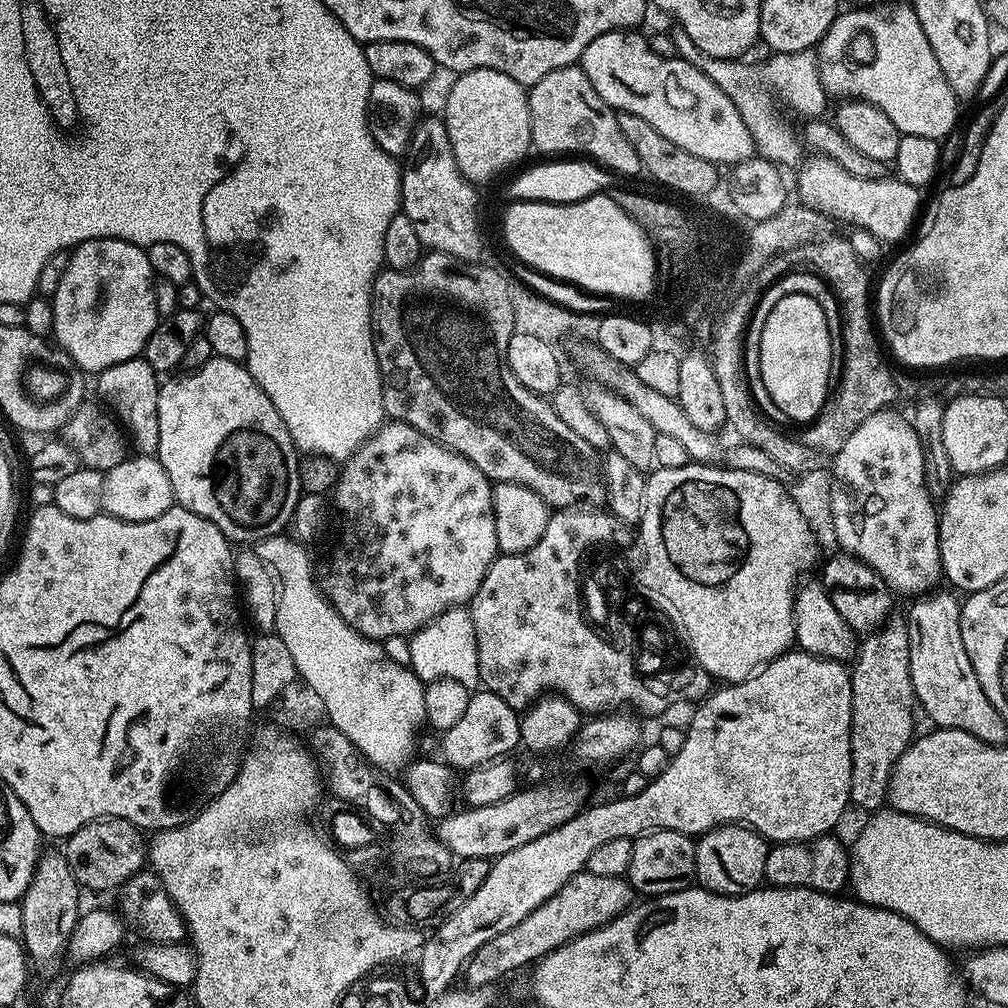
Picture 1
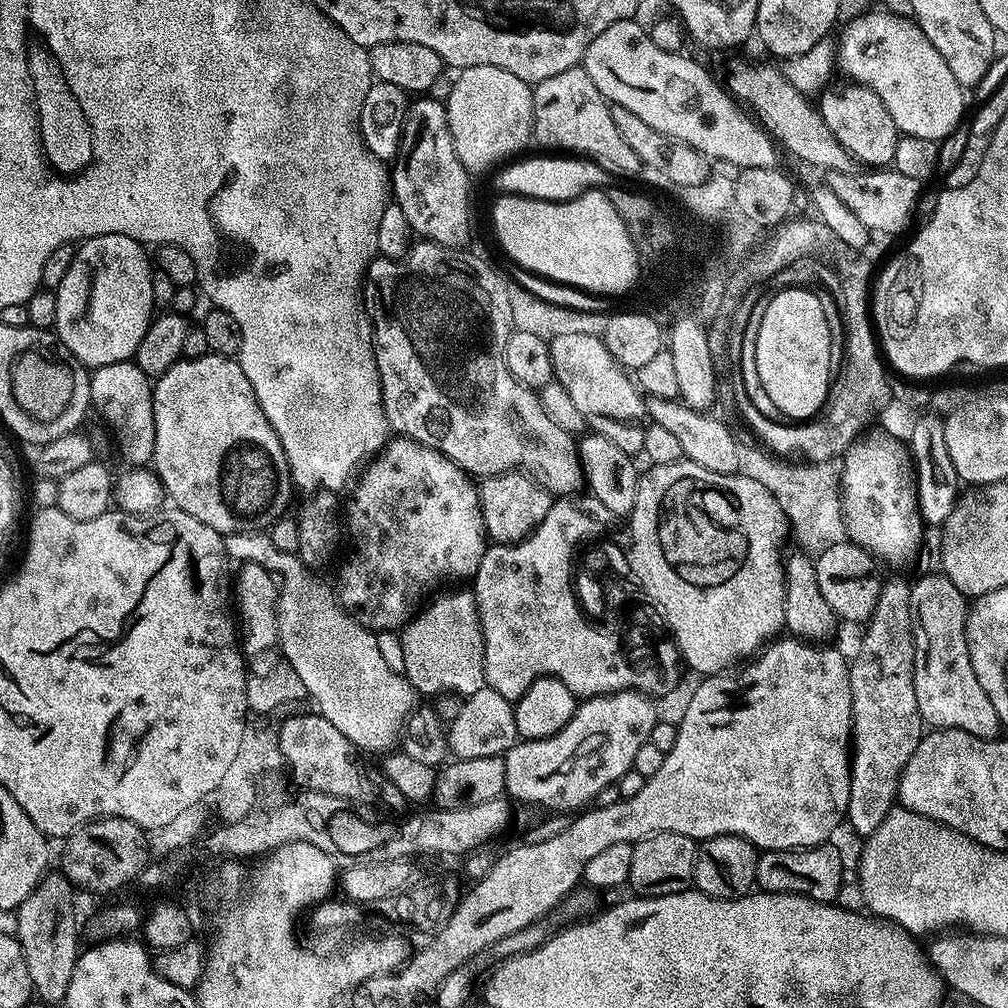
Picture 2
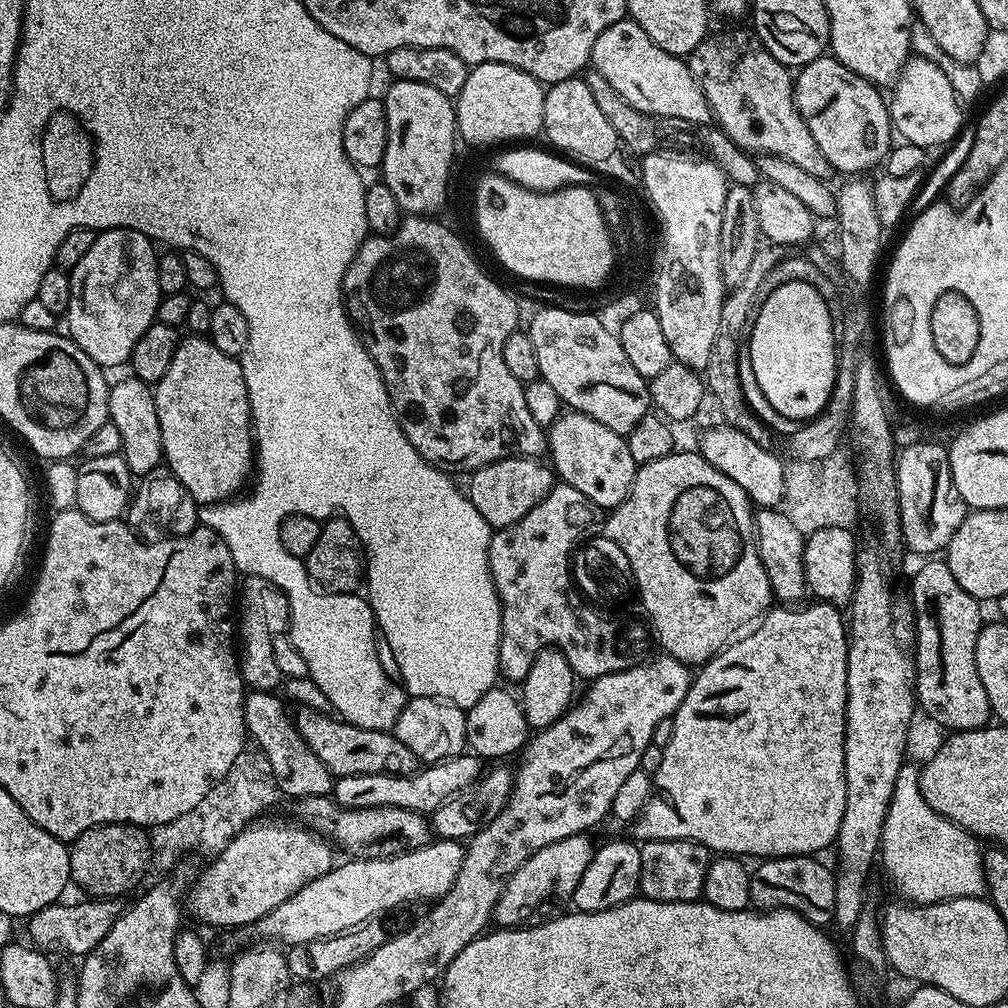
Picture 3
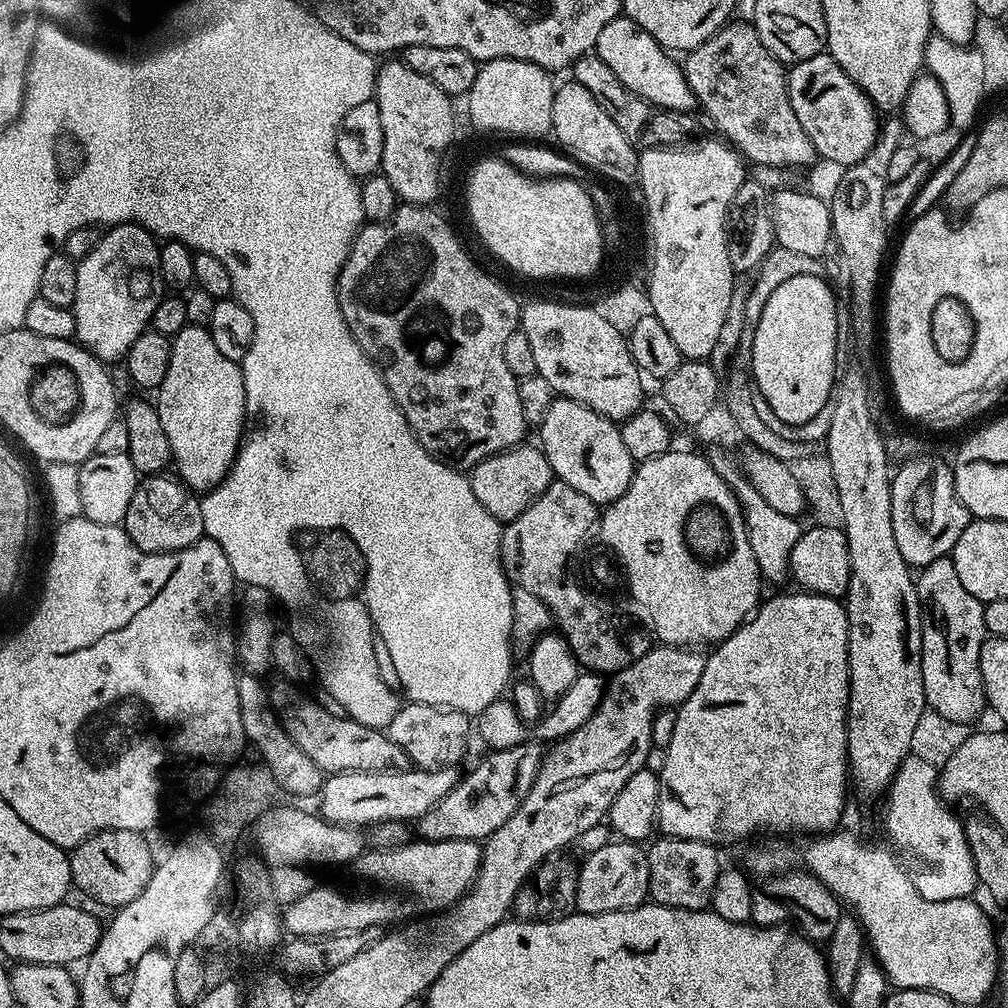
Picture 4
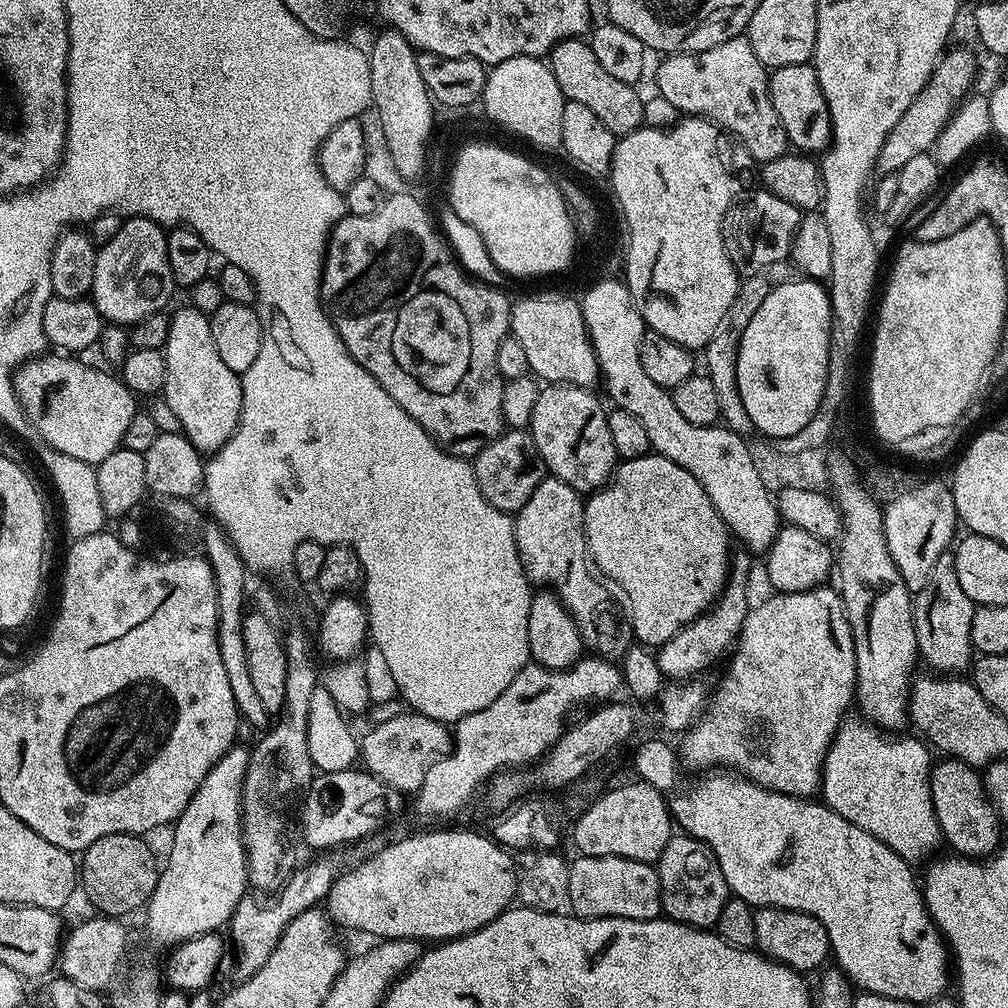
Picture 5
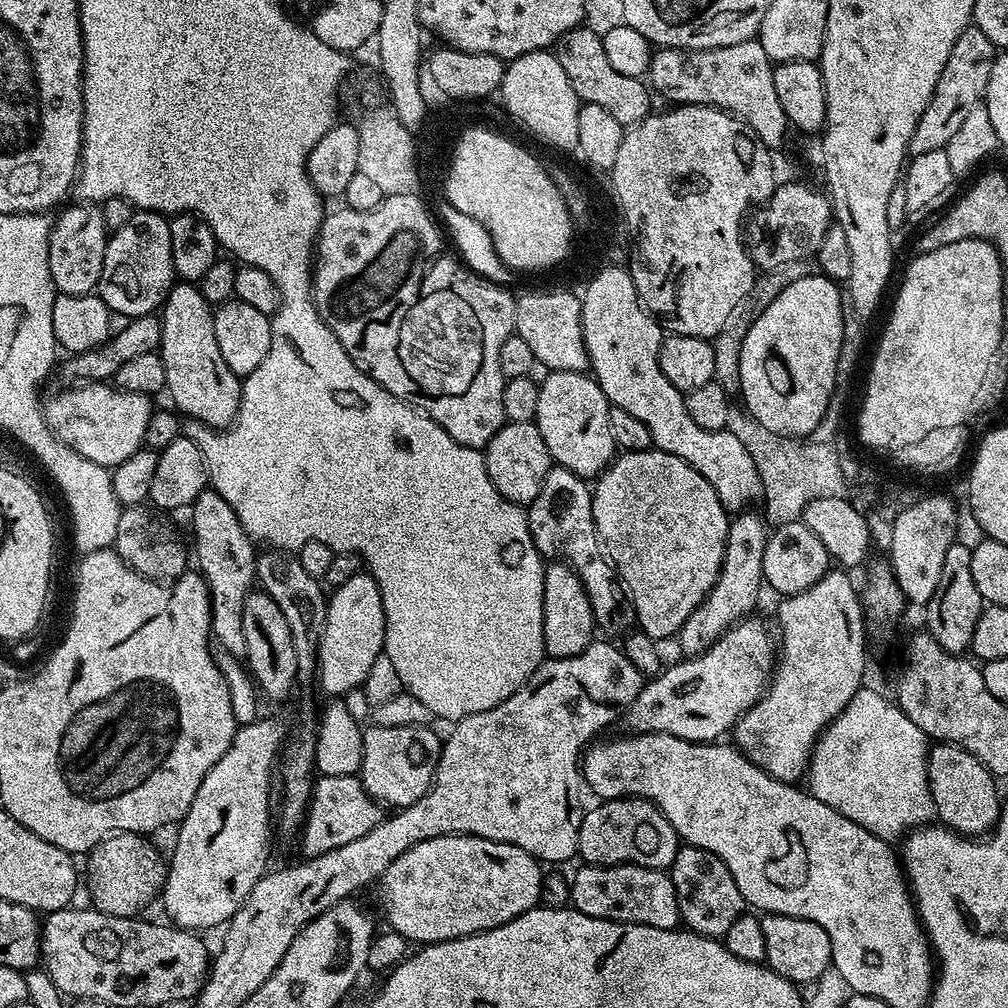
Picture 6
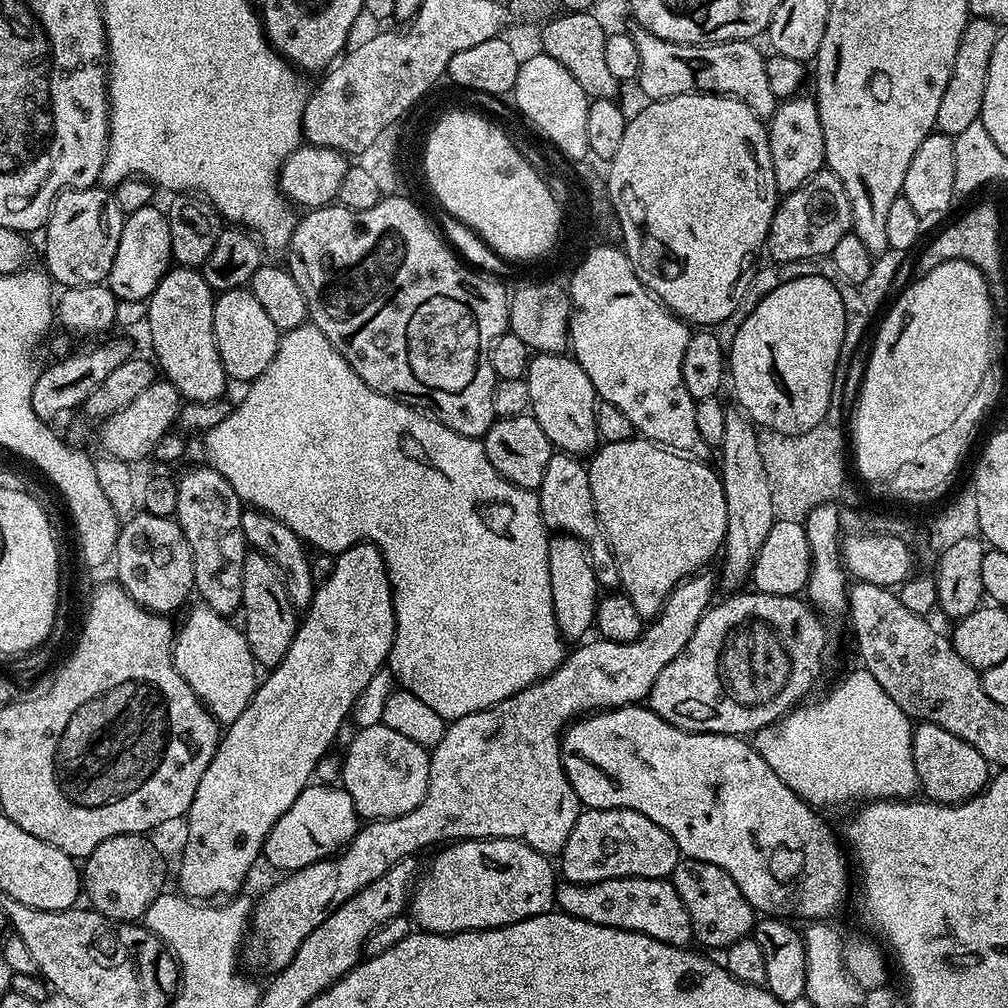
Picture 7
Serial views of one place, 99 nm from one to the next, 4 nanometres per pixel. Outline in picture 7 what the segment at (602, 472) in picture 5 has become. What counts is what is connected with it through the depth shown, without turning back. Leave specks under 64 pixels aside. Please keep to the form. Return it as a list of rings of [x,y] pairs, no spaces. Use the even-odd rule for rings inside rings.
[[[541,352],[533,355],[528,363],[526,377],[530,386],[530,414],[542,426],[553,449],[569,453],[577,458],[583,452],[591,453],[597,447],[600,434],[596,429],[596,406],[598,397],[586,370],[568,354]]]

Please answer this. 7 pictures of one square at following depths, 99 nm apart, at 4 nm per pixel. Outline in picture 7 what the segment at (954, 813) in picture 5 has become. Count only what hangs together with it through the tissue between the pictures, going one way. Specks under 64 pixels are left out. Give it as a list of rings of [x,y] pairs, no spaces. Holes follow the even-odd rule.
[[[921,721],[913,727],[912,749],[914,750],[915,772],[918,774],[923,795],[933,803],[953,806],[978,796],[986,789],[992,776],[988,760],[962,738],[933,723]]]

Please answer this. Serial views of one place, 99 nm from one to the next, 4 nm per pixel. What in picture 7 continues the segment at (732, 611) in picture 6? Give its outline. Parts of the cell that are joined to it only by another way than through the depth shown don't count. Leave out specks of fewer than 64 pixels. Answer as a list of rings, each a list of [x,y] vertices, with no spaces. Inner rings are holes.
[[[729,410],[726,414],[726,431],[722,443],[718,445],[718,452],[718,471],[720,481],[724,484],[728,507],[726,534],[722,545],[724,565],[720,568],[720,580],[728,590],[736,590],[749,583],[758,550],[762,550],[762,542],[766,542],[766,534],[770,534],[778,519],[778,513],[771,498],[770,480],[759,454],[757,425],[753,424],[743,411]]]

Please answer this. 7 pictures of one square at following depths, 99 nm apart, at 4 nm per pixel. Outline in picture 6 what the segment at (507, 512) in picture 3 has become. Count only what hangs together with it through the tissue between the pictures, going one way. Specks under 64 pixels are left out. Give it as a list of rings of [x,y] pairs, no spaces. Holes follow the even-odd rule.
[[[505,423],[504,427],[498,430],[498,434],[494,434],[488,447],[483,449],[483,454],[490,482],[494,482],[505,500],[521,506],[532,504],[534,498],[538,498],[538,490],[542,490],[546,474],[554,466],[550,450],[546,450],[546,442],[542,442],[542,434],[535,423]]]

